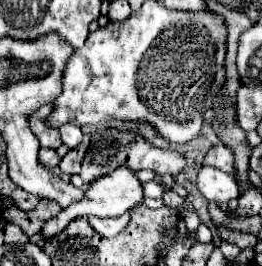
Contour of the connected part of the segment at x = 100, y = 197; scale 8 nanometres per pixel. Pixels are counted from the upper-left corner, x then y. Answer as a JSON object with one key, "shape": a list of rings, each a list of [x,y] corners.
{"shape":[[[119,166],[117,170],[93,180],[93,184],[87,186],[85,194],[81,200],[69,204],[67,208],[61,210],[61,214],[57,214],[55,218],[47,220],[43,226],[43,234],[45,238],[51,238],[55,234],[59,234],[73,218],[89,218],[89,216],[97,216],[97,218],[113,218],[113,216],[121,216],[125,214],[129,208],[141,204],[143,192],[141,192],[141,182],[135,178],[135,174],[131,170],[125,170],[125,166]]]}

